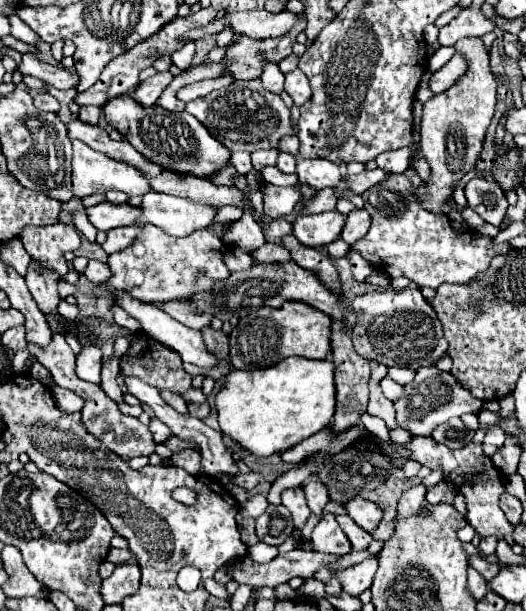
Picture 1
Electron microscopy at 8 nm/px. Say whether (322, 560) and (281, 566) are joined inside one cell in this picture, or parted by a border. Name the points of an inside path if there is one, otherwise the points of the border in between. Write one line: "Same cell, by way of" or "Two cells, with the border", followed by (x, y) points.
Same cell, by way of (301, 567)

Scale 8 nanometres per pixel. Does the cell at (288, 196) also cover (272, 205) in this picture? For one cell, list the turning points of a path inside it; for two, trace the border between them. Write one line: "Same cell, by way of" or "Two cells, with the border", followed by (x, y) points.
Same cell, by way of (280, 203)

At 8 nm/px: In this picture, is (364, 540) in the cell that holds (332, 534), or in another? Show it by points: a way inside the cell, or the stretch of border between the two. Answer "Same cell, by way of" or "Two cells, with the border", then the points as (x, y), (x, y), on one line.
Two cells, with the border (337, 516), (338, 523), (340, 524), (342, 531), (344, 531), (344, 533), (346, 534), (346, 537), (350, 540), (353, 550)

